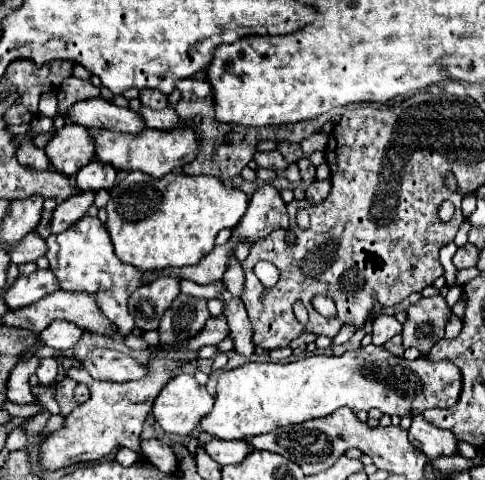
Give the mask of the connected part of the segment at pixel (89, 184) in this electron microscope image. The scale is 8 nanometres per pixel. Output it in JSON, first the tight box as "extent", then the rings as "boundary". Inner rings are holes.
{"extent":[75,160,117,190],"boundary":[[[93,160],[81,168],[75,178],[79,190],[111,190],[117,178],[117,170],[111,168],[111,164],[99,164],[99,160]]]}

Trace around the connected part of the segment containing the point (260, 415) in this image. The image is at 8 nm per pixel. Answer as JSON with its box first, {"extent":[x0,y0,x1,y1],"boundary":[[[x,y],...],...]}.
{"extent":[199,346,461,440],"boundary":[[[363,346],[341,356],[309,356],[303,360],[279,364],[279,362],[255,362],[249,360],[235,370],[219,374],[215,406],[203,416],[199,424],[203,432],[221,440],[241,440],[247,436],[267,434],[279,426],[301,424],[305,420],[333,414],[337,408],[347,406],[353,412],[379,408],[389,416],[417,416],[429,408],[451,408],[457,404],[461,392],[461,372],[453,362],[429,362],[427,358],[405,360],[389,354],[383,346]]]}

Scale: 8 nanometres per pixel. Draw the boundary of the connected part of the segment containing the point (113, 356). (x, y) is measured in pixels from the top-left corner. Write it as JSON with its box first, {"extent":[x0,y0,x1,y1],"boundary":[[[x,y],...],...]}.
{"extent":[81,348,147,382],"boundary":[[[95,348],[81,362],[83,362],[83,368],[95,380],[129,382],[129,380],[139,380],[147,374],[147,368],[135,362],[129,354],[107,350],[107,348]]]}

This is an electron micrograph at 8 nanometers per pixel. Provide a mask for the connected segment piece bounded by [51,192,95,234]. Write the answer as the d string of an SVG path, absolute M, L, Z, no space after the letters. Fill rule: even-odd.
M77 192L75 196L69 196L61 204L57 204L51 220L51 232L59 234L67 230L71 224L75 224L79 218L87 214L87 210L93 206L95 194L93 192Z

